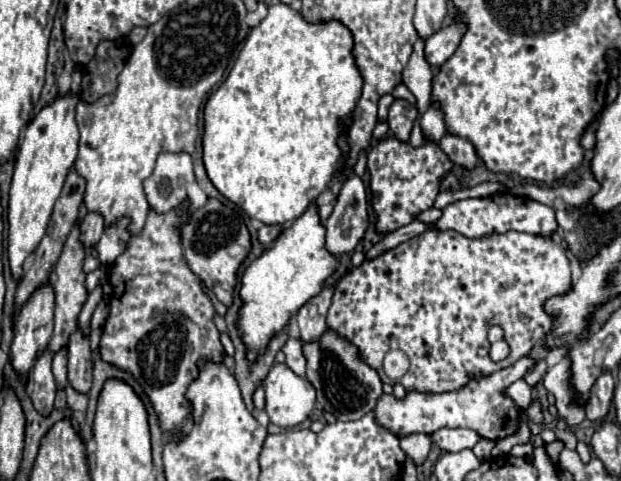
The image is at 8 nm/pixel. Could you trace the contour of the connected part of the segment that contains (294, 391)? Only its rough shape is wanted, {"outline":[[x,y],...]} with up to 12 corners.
{"outline":[[284,363],[270,369],[266,413],[278,427],[308,419],[316,391]]}

